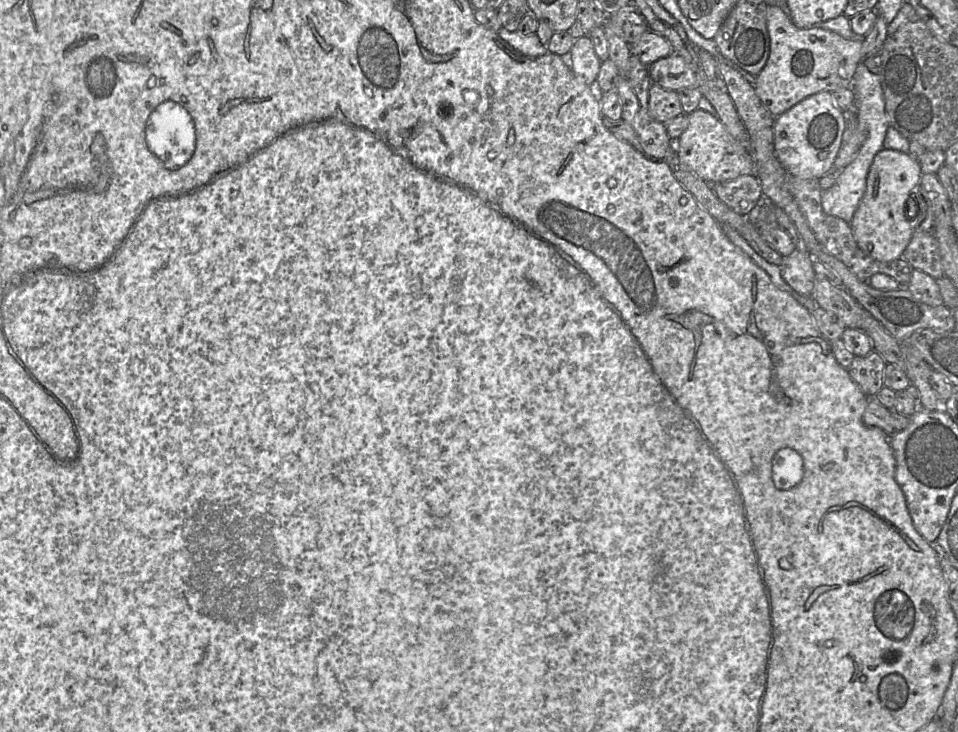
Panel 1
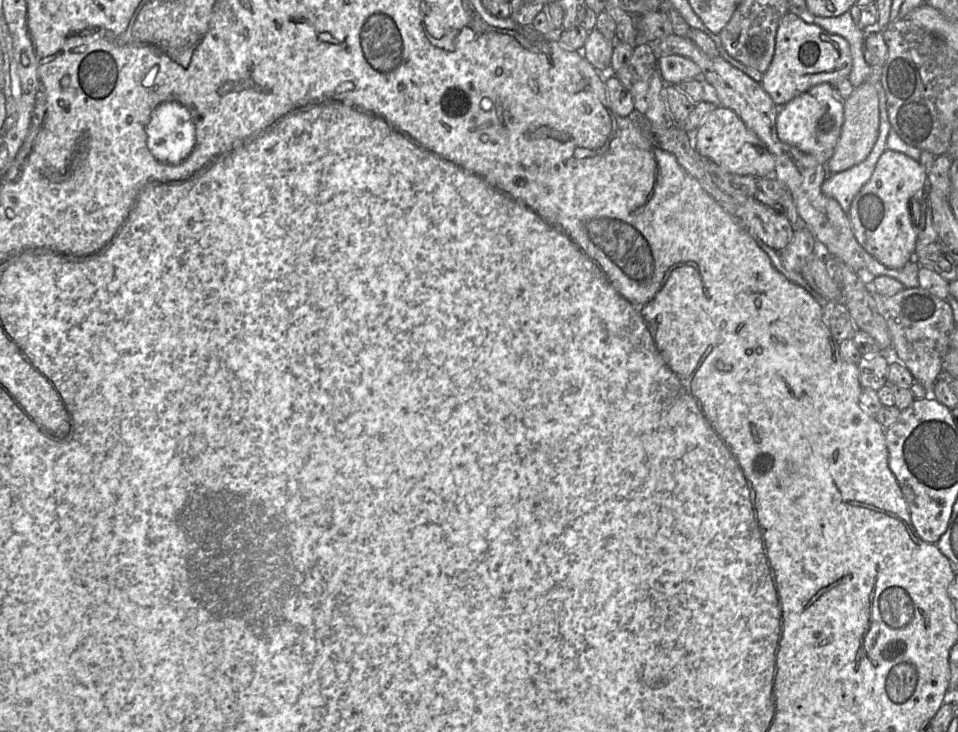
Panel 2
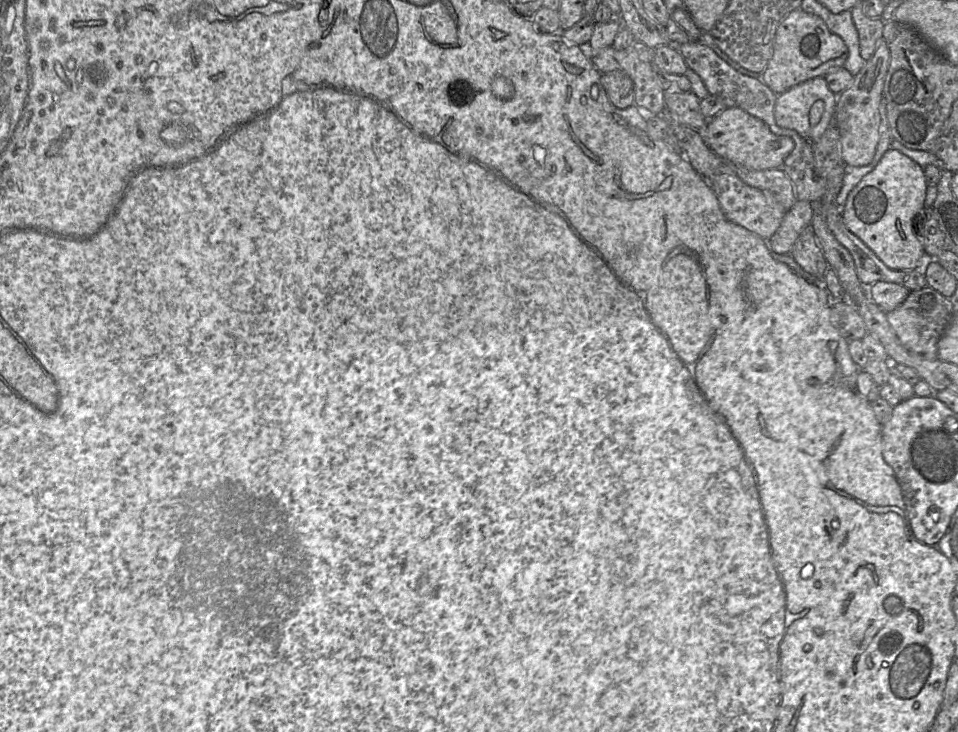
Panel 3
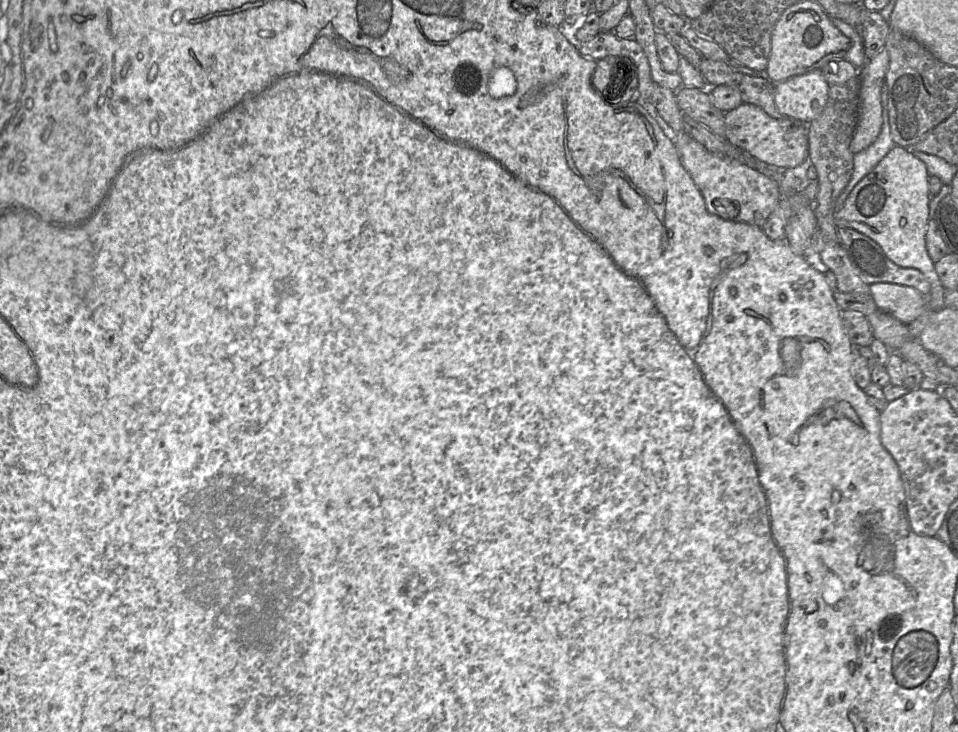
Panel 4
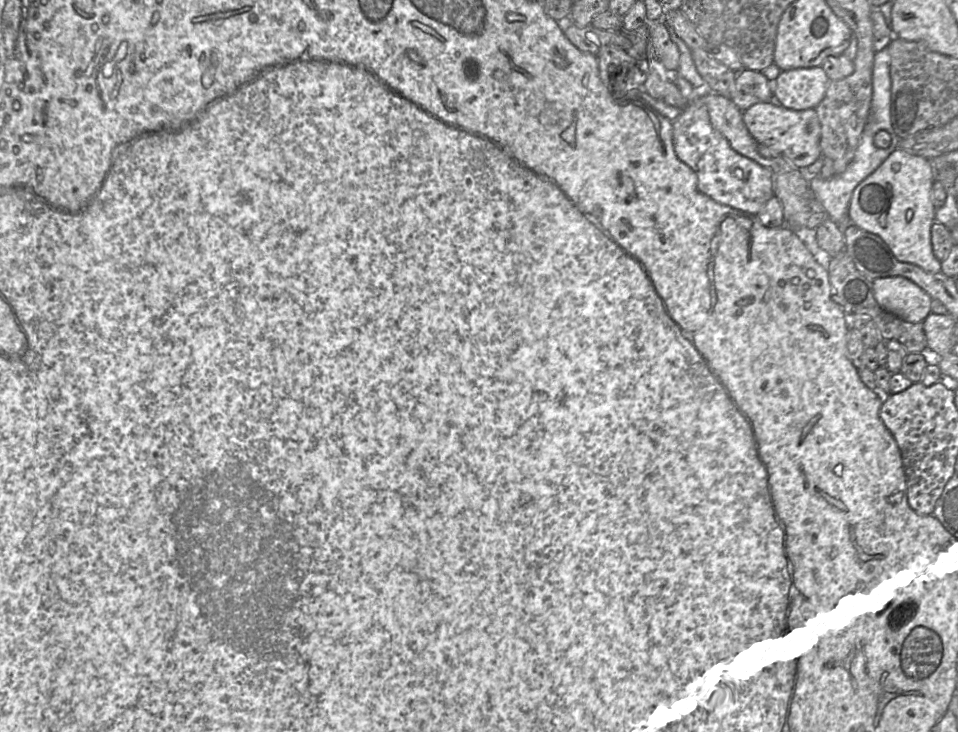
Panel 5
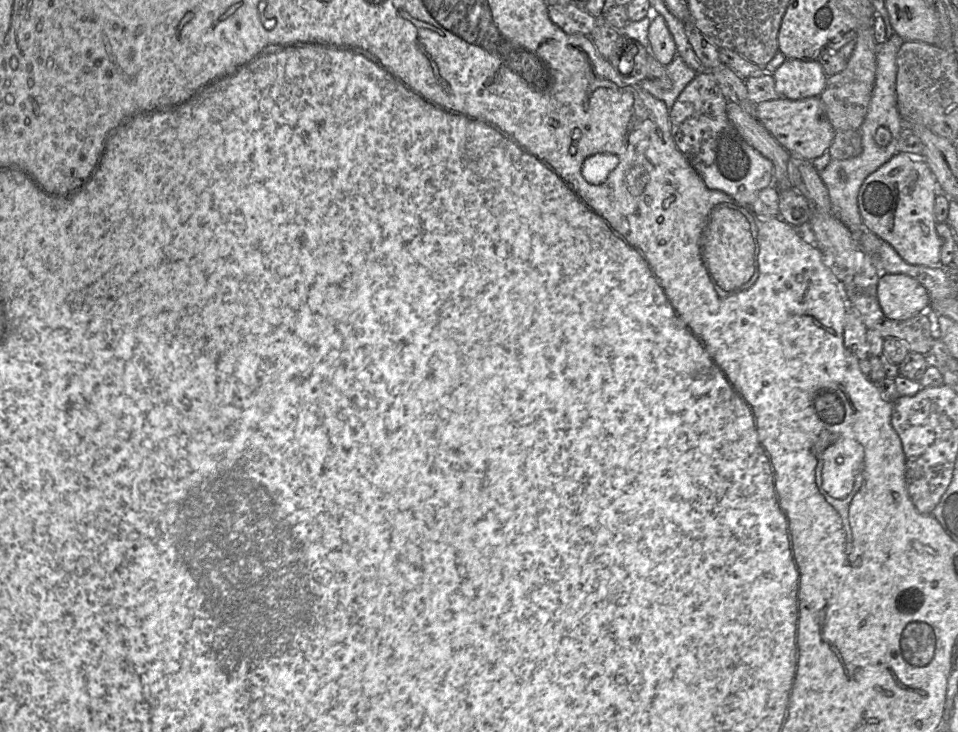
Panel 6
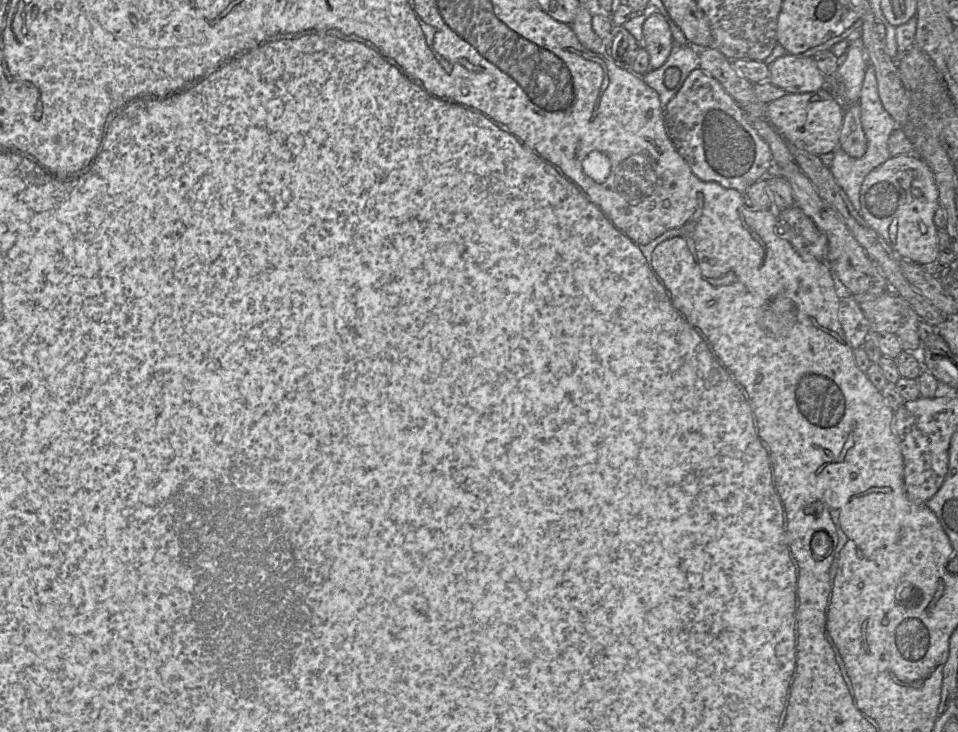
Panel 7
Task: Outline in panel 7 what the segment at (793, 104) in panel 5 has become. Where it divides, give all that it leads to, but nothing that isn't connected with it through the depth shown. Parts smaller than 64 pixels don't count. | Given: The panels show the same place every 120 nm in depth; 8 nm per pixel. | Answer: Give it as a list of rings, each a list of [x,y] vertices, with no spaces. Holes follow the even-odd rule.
[[[789,53],[775,59],[769,67],[769,81],[787,93],[815,92],[827,85],[812,57]]]

